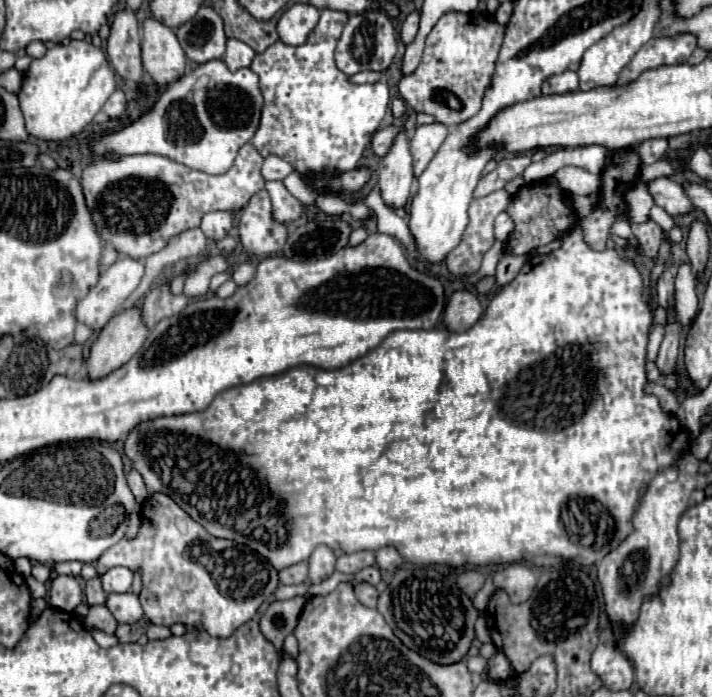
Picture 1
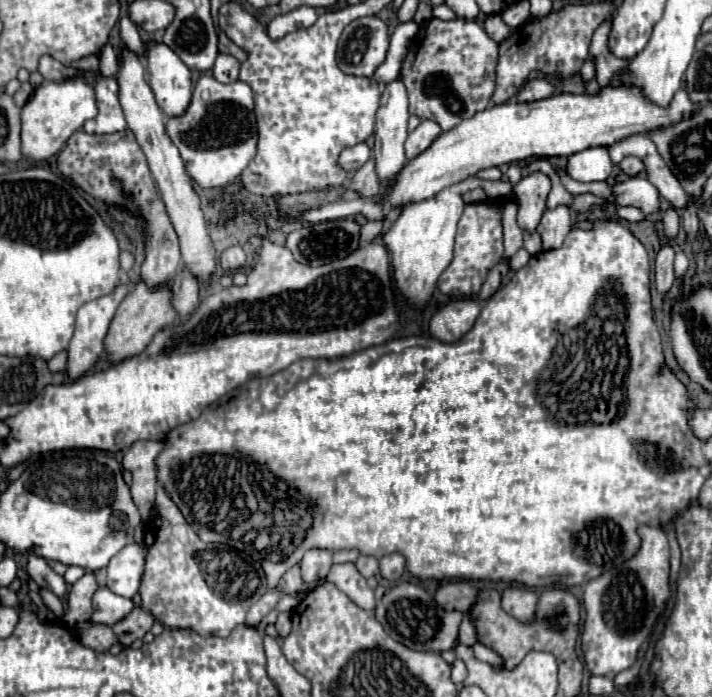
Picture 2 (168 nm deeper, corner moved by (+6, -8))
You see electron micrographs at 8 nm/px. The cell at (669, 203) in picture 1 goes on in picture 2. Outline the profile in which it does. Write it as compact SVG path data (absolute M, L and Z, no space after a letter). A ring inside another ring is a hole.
M627 178L613 184L615 204L619 206L637 206L645 216L659 210L659 192L647 178Z

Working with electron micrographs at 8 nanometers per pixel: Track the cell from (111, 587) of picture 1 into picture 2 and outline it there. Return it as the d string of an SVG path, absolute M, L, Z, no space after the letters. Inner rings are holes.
M127 544L107 566L107 588L133 598L139 592L145 570L145 544Z

